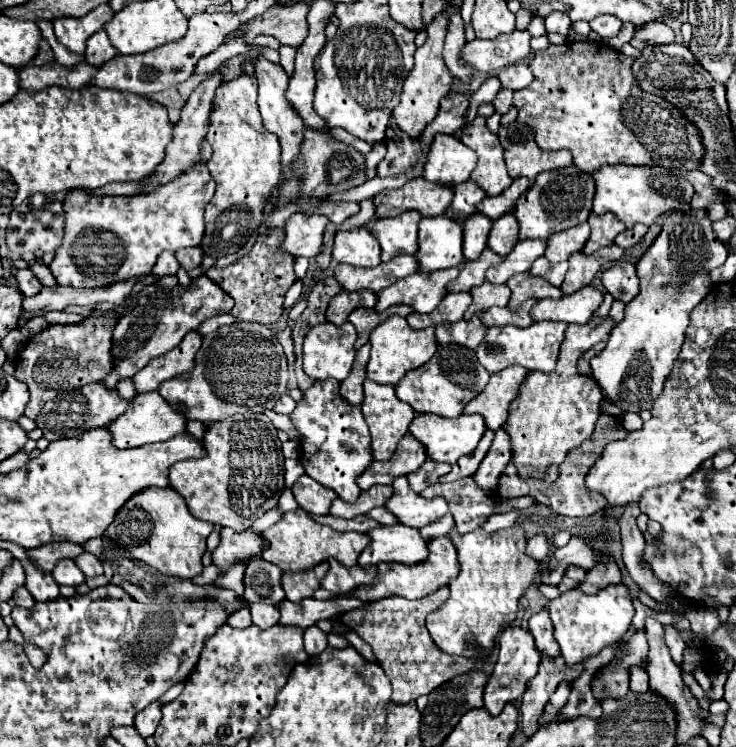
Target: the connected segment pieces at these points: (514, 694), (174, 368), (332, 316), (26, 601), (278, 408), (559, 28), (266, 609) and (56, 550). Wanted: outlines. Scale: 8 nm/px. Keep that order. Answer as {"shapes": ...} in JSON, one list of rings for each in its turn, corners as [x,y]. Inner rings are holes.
{"shapes":[[[[522,627],[504,629],[498,638],[498,647],[500,647],[498,663],[484,689],[484,707],[490,711],[490,715],[500,715],[506,703],[518,701],[526,691],[526,683],[538,673],[538,665],[540,665],[540,653],[534,647],[532,635]],[[504,679],[508,679],[506,685],[504,685]]],[[[196,331],[186,333],[184,341],[176,349],[168,351],[166,355],[158,357],[158,359],[152,359],[144,369],[140,369],[132,377],[136,393],[154,391],[154,389],[158,389],[158,385],[162,381],[192,371],[194,357],[196,357],[200,345],[202,345],[202,337]]],[[[342,289],[328,305],[326,321],[334,325],[342,325],[348,321],[348,315],[358,307],[374,307],[376,303],[368,299],[366,291],[346,291]]],[[[26,587],[16,589],[16,593],[14,593],[14,597],[12,597],[12,599],[16,601],[16,605],[18,605],[18,607],[24,607],[24,609],[32,609],[32,607],[34,607],[32,595],[28,593],[28,589],[26,589]]],[[[284,393],[278,401],[276,401],[276,405],[274,405],[274,411],[276,413],[284,413],[284,415],[290,415],[292,411],[294,411],[294,399],[290,397],[290,393]]],[[[550,13],[546,19],[546,31],[548,33],[560,33],[560,35],[568,35],[572,21],[566,13]]],[[[252,603],[252,605],[250,605],[250,611],[252,611],[252,623],[258,625],[260,629],[270,629],[270,627],[276,625],[278,619],[280,619],[278,607],[274,607],[274,605]]],[[[68,543],[68,545],[42,545],[40,549],[28,549],[26,551],[28,559],[42,573],[50,573],[60,559],[74,559],[80,553],[84,553],[82,545],[72,545],[72,543]]]]}

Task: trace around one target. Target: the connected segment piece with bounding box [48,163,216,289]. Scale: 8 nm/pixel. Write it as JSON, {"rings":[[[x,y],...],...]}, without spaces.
{"rings":[[[204,163],[184,173],[156,193],[132,197],[92,197],[84,191],[66,193],[64,241],[48,265],[58,285],[98,289],[152,273],[162,251],[200,245],[204,209],[214,197],[214,181]]]}

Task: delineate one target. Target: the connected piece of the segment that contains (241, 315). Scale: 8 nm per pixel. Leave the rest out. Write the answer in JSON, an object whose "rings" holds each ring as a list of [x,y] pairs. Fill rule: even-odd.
{"rings":[[[280,227],[270,229],[268,233],[258,235],[252,251],[238,259],[236,263],[224,267],[224,269],[208,269],[206,275],[210,281],[214,281],[218,287],[222,287],[234,301],[232,315],[238,321],[256,321],[256,323],[276,323],[284,311],[284,295],[296,281],[294,275],[294,259],[284,257],[280,253],[280,241],[284,239],[284,231]]]}

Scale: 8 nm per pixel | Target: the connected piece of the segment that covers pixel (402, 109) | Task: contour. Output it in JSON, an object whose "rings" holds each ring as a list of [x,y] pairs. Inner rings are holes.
{"rings":[[[448,5],[434,21],[432,25],[428,25],[428,41],[416,49],[416,63],[412,67],[412,71],[408,73],[402,93],[400,93],[400,105],[392,111],[392,119],[396,121],[396,125],[410,137],[420,137],[422,131],[426,129],[428,123],[434,121],[438,107],[440,107],[440,99],[450,91],[452,87],[452,73],[448,71],[444,59],[442,59],[442,45],[444,45],[444,25],[448,25],[448,13],[454,13],[456,5]]]}

